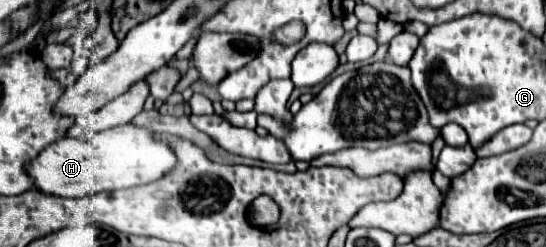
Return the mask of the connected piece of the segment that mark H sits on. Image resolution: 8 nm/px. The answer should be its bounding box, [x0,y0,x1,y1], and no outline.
[24,124,176,198]

